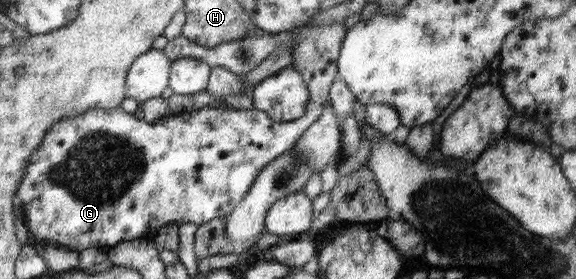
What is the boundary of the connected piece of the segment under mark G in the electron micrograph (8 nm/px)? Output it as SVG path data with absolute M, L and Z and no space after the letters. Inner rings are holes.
M337 22L333 24L317 24L317 26L305 25L296 28L295 32L293 32L293 35L297 38L295 38L295 42L293 42L293 61L291 66L301 73L310 91L309 108L306 110L306 113L303 114L302 118L295 121L283 122L274 120L266 111L259 111L255 108L238 109L233 107L221 108L221 106L219 106L219 108L204 106L197 110L185 110L185 113L180 113L181 117L179 117L179 113L177 117L175 117L175 114L169 115L169 117L165 117L165 127L163 127L163 121L157 121L157 123L149 123L149 125L147 125L147 121L141 121L141 118L131 117L131 114L123 110L121 106L117 107L117 109L109 110L89 109L89 111L85 111L81 113L81 115L55 121L55 124L50 128L41 145L35 149L34 155L31 155L31 163L27 165L22 183L19 183L19 200L23 205L24 220L25 224L29 226L30 237L33 241L49 241L49 244L55 247L63 247L67 250L80 252L89 249L89 247L106 249L107 247L113 247L125 241L139 239L139 237L143 237L143 235L149 233L149 231L155 232L155 229L163 228L163 225L194 223L197 224L197 226L201 226L218 218L225 220L227 216L231 215L231 213L241 205L242 200L249 194L251 186L254 185L255 180L258 178L258 175L262 173L263 169L265 169L266 165L293 148L303 133L322 117L323 108L325 108L325 104L328 103L331 84L337 79L337 60L341 43L343 43L342 39L347 30L344 22Z

